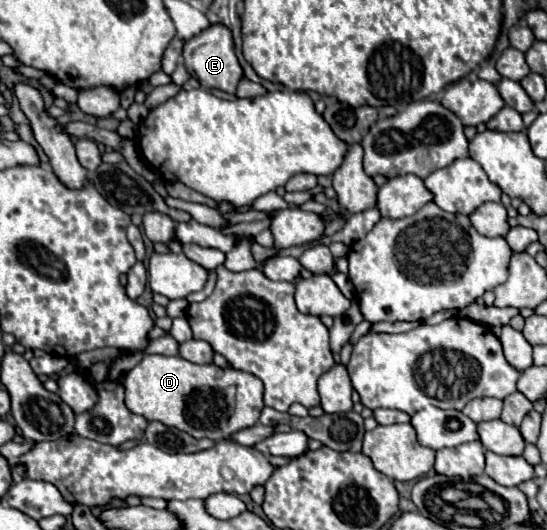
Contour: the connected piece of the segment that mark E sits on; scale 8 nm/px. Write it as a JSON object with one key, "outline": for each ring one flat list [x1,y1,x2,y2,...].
{"outline":[[212,24,206,30,202,30,200,34,186,40,182,56,184,56,184,66,188,74,192,74,204,88,216,88,216,90,234,94,236,84,242,78,242,68,234,52,232,32,224,24]]}

